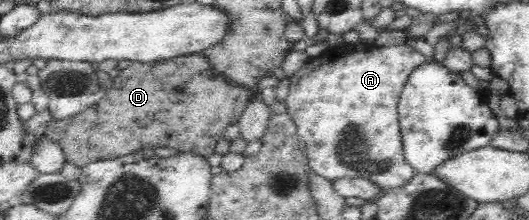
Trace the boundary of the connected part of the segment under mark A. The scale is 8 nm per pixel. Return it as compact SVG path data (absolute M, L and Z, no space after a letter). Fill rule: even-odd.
M358 42L330 47L288 78L290 91L285 103L309 168L332 182L344 178L364 178L374 182L382 191L404 188L409 184L416 174L402 152L397 102L408 76L424 62L427 58L406 44L377 48Z

